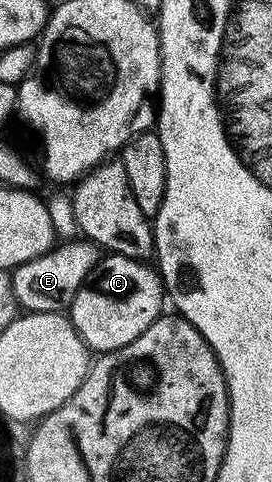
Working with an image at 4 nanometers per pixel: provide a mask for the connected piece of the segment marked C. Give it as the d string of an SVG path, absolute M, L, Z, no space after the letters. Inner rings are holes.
M115 253L98 260L69 304L67 316L90 350L100 355L127 347L127 343L139 339L139 335L143 335L143 331L162 316L161 304L166 304L166 301L160 272L152 264Z

